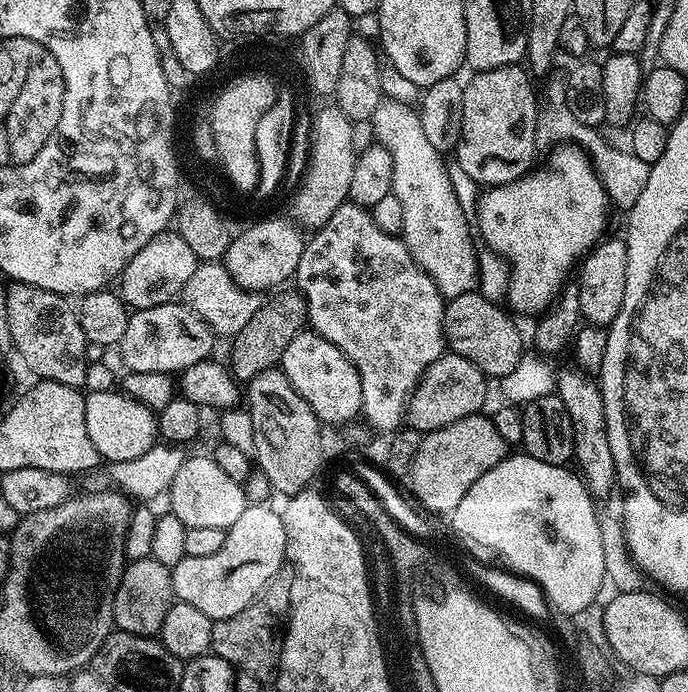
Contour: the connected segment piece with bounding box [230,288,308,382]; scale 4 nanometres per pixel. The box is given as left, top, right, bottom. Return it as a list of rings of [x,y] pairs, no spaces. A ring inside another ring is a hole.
[[[286,288],[263,299],[253,317],[249,322],[246,322],[245,326],[242,326],[242,330],[238,332],[236,337],[233,337],[231,343],[233,344],[232,362],[230,361],[232,374],[241,381],[247,382],[262,370],[275,367],[286,346],[297,333],[303,331],[307,319],[308,307],[305,306],[304,297],[299,291]]]

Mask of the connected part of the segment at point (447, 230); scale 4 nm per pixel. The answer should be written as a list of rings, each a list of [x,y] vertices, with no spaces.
[[[385,99],[378,110],[374,110],[371,121],[376,140],[392,155],[391,195],[400,203],[400,220],[404,223],[402,239],[408,253],[432,279],[441,296],[451,298],[477,291],[476,275],[480,272],[480,264],[476,261],[474,228],[469,213],[468,216],[464,213],[456,197],[452,176],[444,165],[445,157],[430,146],[422,131],[419,111],[411,103]]]

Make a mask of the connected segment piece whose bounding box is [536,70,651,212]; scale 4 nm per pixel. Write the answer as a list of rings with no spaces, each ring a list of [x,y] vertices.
[[[551,71],[547,75],[547,82],[539,89],[536,101],[536,134],[537,137],[544,138],[550,136],[556,138],[558,142],[573,142],[579,147],[588,151],[593,168],[603,184],[603,188],[608,194],[609,201],[622,212],[631,209],[638,200],[638,194],[645,189],[646,181],[649,177],[651,165],[642,162],[640,158],[635,158],[632,152],[612,146],[607,146],[600,132],[597,129],[582,126],[572,114],[565,102],[565,82],[567,75]]]

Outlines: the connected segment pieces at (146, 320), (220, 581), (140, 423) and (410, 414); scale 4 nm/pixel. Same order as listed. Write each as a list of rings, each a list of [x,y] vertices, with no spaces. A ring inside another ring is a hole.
[[[169,302],[153,308],[137,308],[126,322],[126,334],[122,334],[118,345],[120,360],[127,371],[158,370],[179,374],[213,355],[214,333],[198,314],[188,309],[183,302]]]
[[[249,503],[242,518],[226,529],[226,542],[215,554],[203,558],[184,556],[170,569],[175,599],[195,606],[214,622],[225,620],[250,606],[250,602],[286,564],[284,518],[267,503]]]
[[[123,391],[88,392],[84,398],[86,406],[86,434],[94,442],[101,461],[117,464],[146,454],[158,440],[158,416],[152,409],[142,406]]]
[[[448,350],[437,358],[421,376],[406,405],[406,424],[419,434],[442,430],[458,418],[477,415],[488,396],[488,384],[483,372],[466,358]]]

